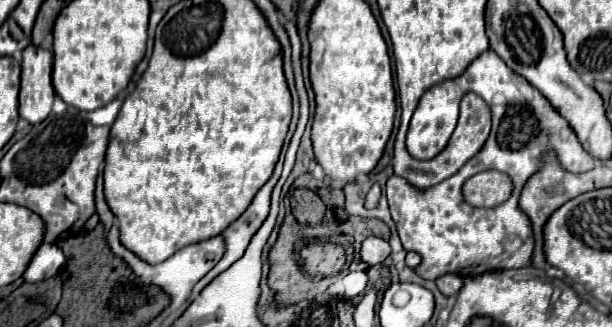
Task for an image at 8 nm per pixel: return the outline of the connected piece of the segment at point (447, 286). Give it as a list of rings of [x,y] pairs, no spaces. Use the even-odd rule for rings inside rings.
[[[444,274],[442,278],[436,278],[436,286],[440,288],[442,294],[454,296],[462,288],[462,278],[460,276],[454,276],[454,274]]]

